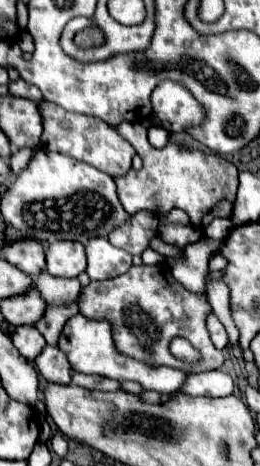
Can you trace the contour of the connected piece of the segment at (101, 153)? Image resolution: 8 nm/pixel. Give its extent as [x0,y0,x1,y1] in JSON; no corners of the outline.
[41,103,135,177]

